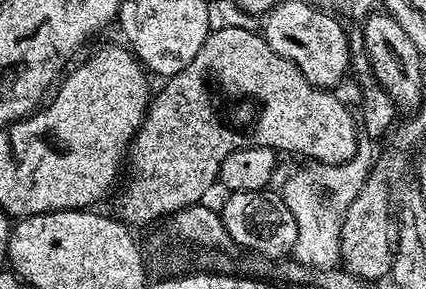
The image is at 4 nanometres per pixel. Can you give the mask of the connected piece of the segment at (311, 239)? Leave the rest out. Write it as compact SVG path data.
M361 136L357 140L357 151L350 162L344 162L338 166L322 165L319 170L313 170L294 190L284 191L283 197L295 216L295 224L299 224L299 236L295 240L295 248L292 257L297 263L307 266L314 272L329 270L335 267L341 260L341 245L339 244L340 231L336 225L328 226L321 215L321 206L313 195L313 190L329 190L329 198L338 208L344 208L355 200L355 196L363 188L369 171L375 161L373 154L374 143L368 137Z

